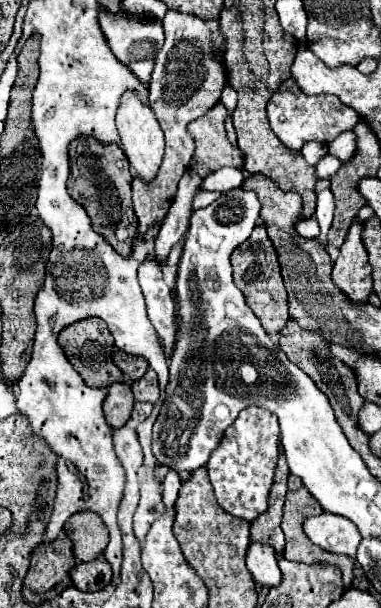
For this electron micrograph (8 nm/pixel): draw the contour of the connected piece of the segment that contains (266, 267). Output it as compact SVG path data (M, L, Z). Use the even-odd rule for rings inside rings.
M258 219L258 225L254 227L254 233L250 235L250 241L244 241L232 253L230 261L232 261L232 269L234 269L234 283L244 293L246 305L262 321L262 327L266 329L266 333L278 335L278 331L286 325L286 321L290 317L288 315L288 299L286 299L286 289L284 289L284 283L282 283L282 275L280 275L276 249L266 235L266 227L264 227L262 219Z

